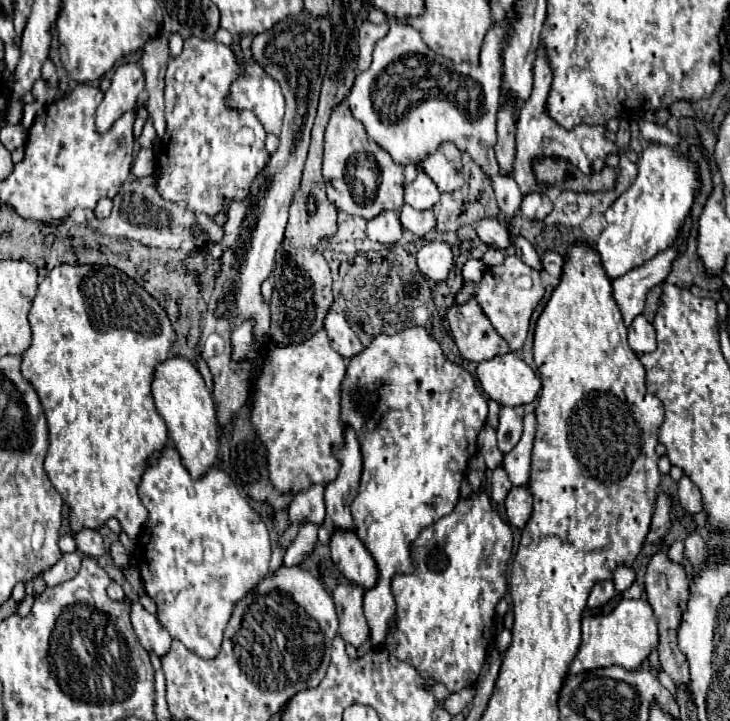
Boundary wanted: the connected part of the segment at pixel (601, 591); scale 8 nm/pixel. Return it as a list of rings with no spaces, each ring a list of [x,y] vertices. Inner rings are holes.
[[[603,580],[603,582],[597,582],[589,594],[589,608],[597,608],[597,606],[603,606],[605,602],[609,602],[611,598],[615,596],[615,588],[613,588],[613,582],[611,580]]]

